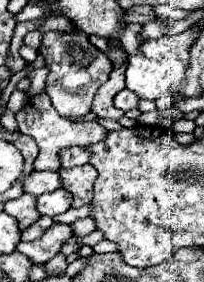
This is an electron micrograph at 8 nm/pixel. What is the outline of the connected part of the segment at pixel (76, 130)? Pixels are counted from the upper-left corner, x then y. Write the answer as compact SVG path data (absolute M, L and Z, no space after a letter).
M38 93L34 95L26 107L22 111L16 113L16 121L18 121L18 129L24 135L30 135L36 145L40 147L40 153L34 161L34 169L36 171L46 171L46 169L60 169L60 151L68 149L72 145L82 145L88 147L92 143L98 143L100 139L108 137L108 131L98 123L98 121L70 121L62 115L58 115L48 99L48 93Z

